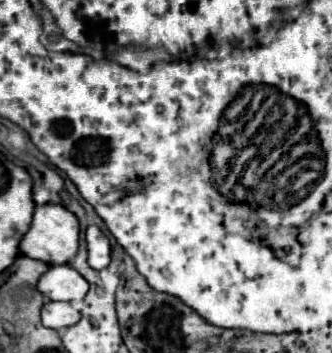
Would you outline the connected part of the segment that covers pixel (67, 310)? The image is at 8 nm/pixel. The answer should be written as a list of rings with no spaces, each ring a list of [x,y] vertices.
[[[47,302],[41,308],[41,322],[47,328],[59,330],[75,324],[79,320],[79,310],[75,310],[69,302]]]

